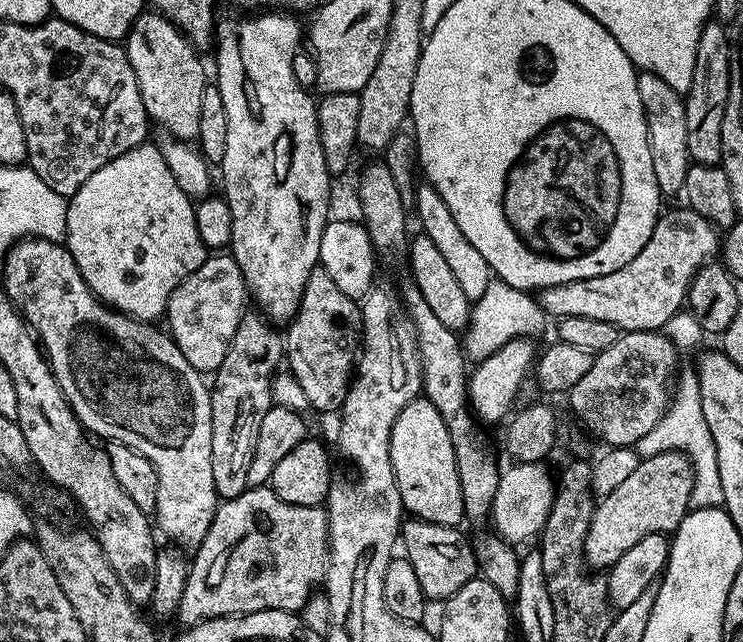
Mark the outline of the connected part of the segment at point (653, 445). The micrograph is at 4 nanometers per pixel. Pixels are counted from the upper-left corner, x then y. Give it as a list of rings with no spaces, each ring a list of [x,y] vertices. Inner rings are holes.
[[[695,371],[684,372],[675,377],[674,395],[663,418],[636,445],[641,457],[654,456],[663,452],[683,452],[692,463],[694,486],[692,487],[692,504],[697,508],[711,510],[721,507],[724,502],[722,478],[718,475],[718,450],[710,426],[706,426],[706,414],[702,406],[700,377]]]

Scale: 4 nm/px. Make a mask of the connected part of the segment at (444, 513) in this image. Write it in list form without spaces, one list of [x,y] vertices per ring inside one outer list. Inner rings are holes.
[[[423,398],[411,400],[402,414],[398,414],[390,434],[390,462],[398,482],[400,503],[409,517],[451,528],[465,519],[454,446],[442,414],[434,410],[430,401]]]

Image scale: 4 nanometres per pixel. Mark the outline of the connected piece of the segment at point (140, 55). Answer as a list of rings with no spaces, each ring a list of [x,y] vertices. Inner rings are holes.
[[[145,10],[128,31],[126,51],[149,121],[157,120],[175,140],[195,141],[200,134],[204,89],[210,80],[204,77],[204,64],[192,41],[159,12]]]

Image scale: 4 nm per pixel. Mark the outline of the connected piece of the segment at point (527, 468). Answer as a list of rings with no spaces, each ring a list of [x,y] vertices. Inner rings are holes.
[[[513,463],[512,468],[505,467],[500,474],[498,482],[498,490],[494,494],[494,502],[492,503],[492,514],[490,523],[493,524],[495,535],[500,539],[508,541],[513,546],[521,546],[527,540],[535,541],[539,537],[540,532],[546,526],[546,518],[550,514],[550,506],[556,497],[557,485],[554,483],[554,476],[544,469],[543,463],[538,464],[517,464]]]

